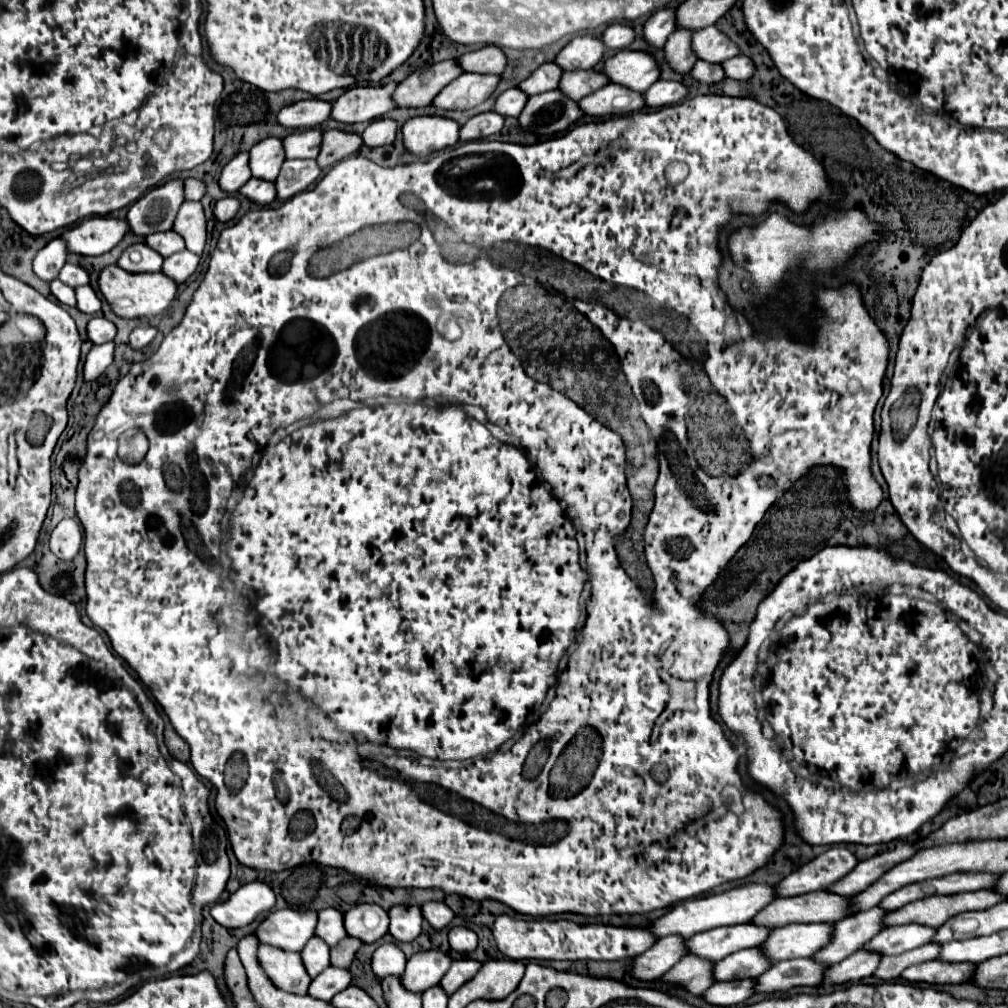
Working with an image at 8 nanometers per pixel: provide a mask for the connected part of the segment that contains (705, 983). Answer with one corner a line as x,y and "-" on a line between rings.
683,956
683,960
679,960
671,970
667,970
667,974
659,978
659,982
675,984
693,996
701,996
715,982
711,978
711,964
713,962
703,962
695,956

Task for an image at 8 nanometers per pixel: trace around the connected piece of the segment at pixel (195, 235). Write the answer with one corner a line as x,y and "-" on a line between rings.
183,202
173,222
173,232
183,236
187,250
201,256
207,240
203,206
199,202

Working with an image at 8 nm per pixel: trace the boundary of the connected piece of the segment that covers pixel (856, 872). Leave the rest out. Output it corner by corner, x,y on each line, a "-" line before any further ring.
901,844
867,860
861,860
845,878
827,886
827,890
839,896
853,896
865,890
871,882
875,882
875,878
879,878
883,870
889,870
889,866
895,866
895,862
901,862
903,858
911,858
911,854
915,852
917,852
915,844

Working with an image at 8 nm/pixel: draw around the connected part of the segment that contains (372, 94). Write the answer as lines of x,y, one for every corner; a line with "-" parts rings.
395,82
387,86
377,86
377,88
345,90
333,102
331,118
341,124
369,122
395,108
395,102
391,102
391,90
395,90

